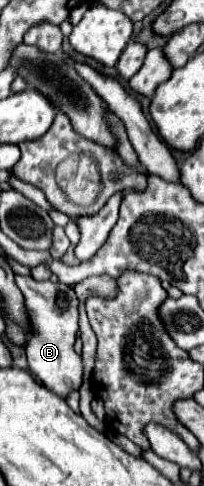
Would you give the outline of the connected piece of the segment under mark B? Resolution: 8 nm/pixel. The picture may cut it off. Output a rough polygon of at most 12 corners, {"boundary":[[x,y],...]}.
{"boundary":[[16,275],[28,367],[66,399],[82,385],[70,285]]}

